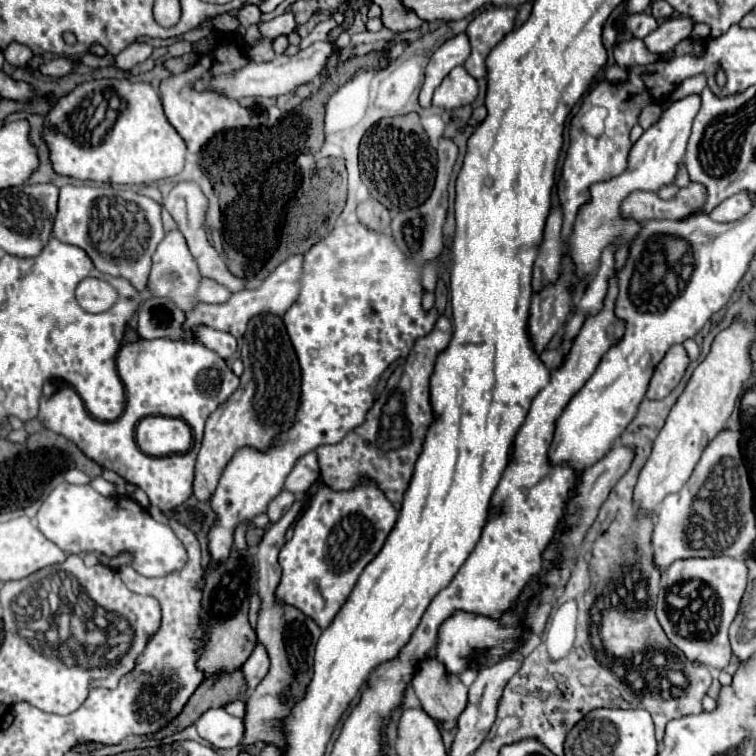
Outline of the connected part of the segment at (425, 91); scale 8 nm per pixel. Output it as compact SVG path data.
M460 32L458 36L446 40L430 58L426 66L426 80L420 90L420 104L422 108L430 106L432 94L438 88L438 84L444 80L444 76L454 68L464 64L464 60L470 56L470 42L466 32Z

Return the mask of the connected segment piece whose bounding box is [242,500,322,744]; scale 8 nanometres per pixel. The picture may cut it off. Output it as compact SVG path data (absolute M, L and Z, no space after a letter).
M296 500L294 506L276 522L272 524L266 534L262 536L258 544L258 596L260 596L260 610L258 610L258 622L256 622L256 634L258 642L266 644L266 650L270 652L270 672L258 684L256 690L252 690L246 698L248 714L246 714L246 736L242 744L252 742L266 742L266 740L278 740L278 720L290 712L290 704L302 696L302 688L306 688L306 680L312 676L312 658L314 658L314 644L318 642L318 636L322 634L322 628L306 614L302 614L298 608L290 604L282 604L276 598L276 588L280 584L280 564L278 564L278 552L282 548L284 534L288 526L296 520L298 512L302 510L302 500Z

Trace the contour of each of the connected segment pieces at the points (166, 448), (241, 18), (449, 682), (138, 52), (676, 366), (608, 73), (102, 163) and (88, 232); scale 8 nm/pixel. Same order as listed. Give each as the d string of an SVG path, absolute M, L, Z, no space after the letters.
M146 416L136 426L136 444L148 456L184 454L192 446L192 432L180 418Z
M244 6L236 12L236 18L240 22L240 28L238 28L238 34L242 34L242 30L246 30L250 24L260 24L260 18L262 18L262 12L258 10L258 6Z
M432 654L420 660L412 676L412 692L418 696L422 708L444 724L444 728L454 728L462 708L466 708L466 686L450 676L444 664Z
M130 44L126 50L122 50L114 56L114 66L128 70L128 68L144 62L152 54L152 50L154 48L150 44Z
M676 344L668 350L668 354L662 358L662 362L656 366L654 376L650 380L646 398L648 400L662 400L666 398L682 380L686 368L688 368L688 356L682 344Z
M616 64L606 66L606 68L604 68L604 76L606 76L610 82L622 82L622 80L626 80L626 68L620 68L620 66L616 66Z
M126 78L84 82L56 104L46 118L46 124L50 126L46 136L52 150L50 160L54 170L64 176L108 184L152 184L162 178L172 178L184 168L186 144L168 122L158 90L146 82L132 82Z
M66 184L60 188L52 236L66 244L80 246L88 252L100 272L128 278L134 288L142 292L148 282L152 254L164 238L160 212L162 206L158 202L136 194L134 190Z

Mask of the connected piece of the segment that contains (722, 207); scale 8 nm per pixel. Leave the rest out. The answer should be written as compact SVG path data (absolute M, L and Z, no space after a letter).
M738 192L726 200L722 200L712 212L710 218L718 222L734 222L742 218L750 210L750 194L748 192Z

